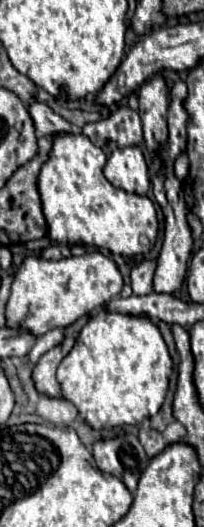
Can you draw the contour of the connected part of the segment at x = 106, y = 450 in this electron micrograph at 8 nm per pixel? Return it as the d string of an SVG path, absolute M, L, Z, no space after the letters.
M132 434L116 436L112 440L100 440L94 444L94 460L102 472L120 478L130 492L136 490L138 478L148 466L148 458L140 440Z

